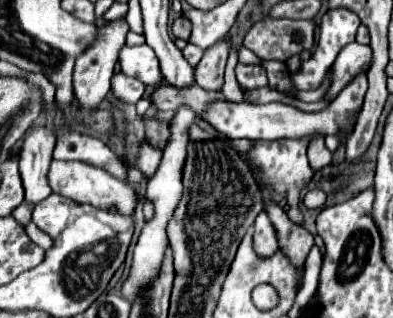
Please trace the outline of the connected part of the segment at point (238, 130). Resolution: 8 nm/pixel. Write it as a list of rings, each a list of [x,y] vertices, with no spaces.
[[[358,73],[342,91],[340,95],[330,103],[330,107],[316,111],[316,113],[304,113],[292,105],[286,103],[266,103],[266,105],[250,105],[250,103],[232,103],[228,99],[218,99],[210,101],[204,113],[200,115],[202,121],[208,121],[222,137],[226,139],[298,139],[304,135],[312,133],[322,133],[322,135],[336,135],[338,131],[350,131],[356,123],[356,113],[362,107],[364,93],[368,89],[366,73]]]

